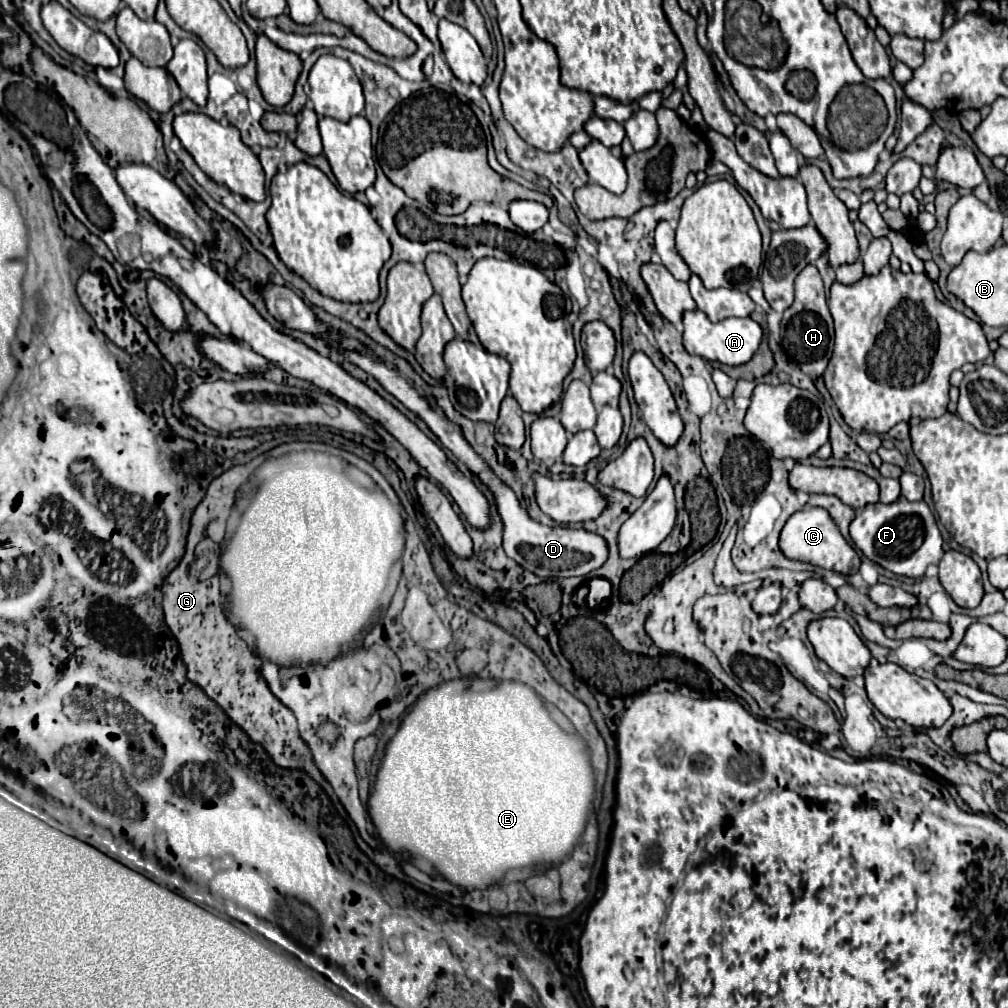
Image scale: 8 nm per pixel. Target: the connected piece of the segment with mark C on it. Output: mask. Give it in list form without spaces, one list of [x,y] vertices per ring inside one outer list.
[[[804,507],[786,521],[786,525],[780,533],[780,551],[788,559],[812,563],[812,565],[818,565],[822,569],[832,569],[842,575],[854,575],[860,567],[858,553],[846,543],[846,539],[838,531],[836,523],[832,523],[832,517],[822,507]]]

